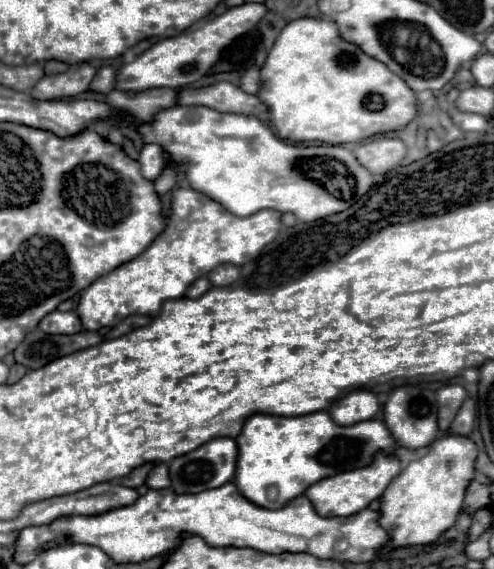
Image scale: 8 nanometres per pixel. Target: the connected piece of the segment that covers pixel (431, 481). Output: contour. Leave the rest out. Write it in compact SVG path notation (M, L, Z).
M451 435L431 443L429 453L411 461L385 489L381 497L381 525L391 535L391 547L431 545L455 523L465 491L475 475L477 445L469 435Z

